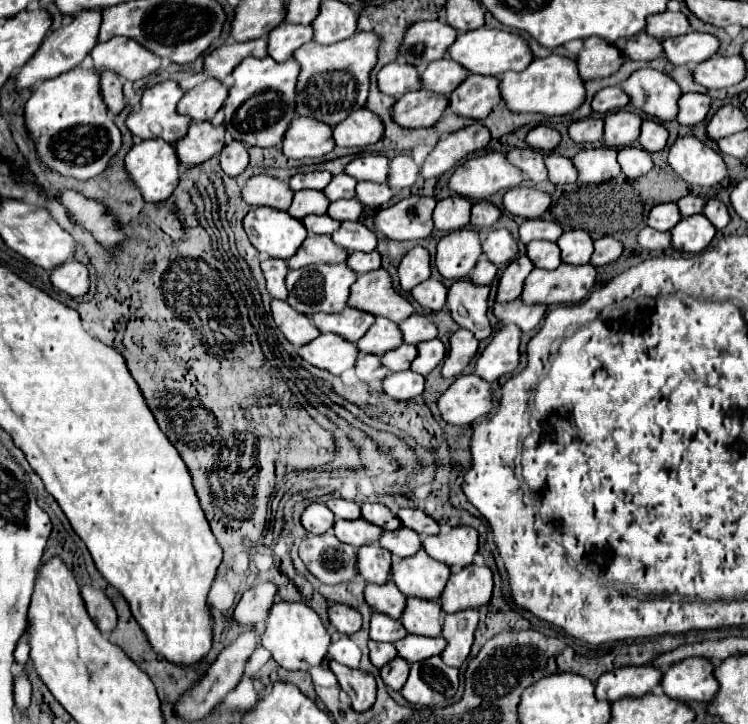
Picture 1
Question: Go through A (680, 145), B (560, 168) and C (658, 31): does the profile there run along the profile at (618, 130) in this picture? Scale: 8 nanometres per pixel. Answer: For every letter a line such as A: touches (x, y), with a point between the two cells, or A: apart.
A: apart
B: apart
C: apart

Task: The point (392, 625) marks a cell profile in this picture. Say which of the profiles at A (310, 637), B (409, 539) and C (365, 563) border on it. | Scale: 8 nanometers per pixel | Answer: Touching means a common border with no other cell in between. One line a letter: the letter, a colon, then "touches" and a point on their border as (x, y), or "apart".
A: apart
B: apart
C: apart

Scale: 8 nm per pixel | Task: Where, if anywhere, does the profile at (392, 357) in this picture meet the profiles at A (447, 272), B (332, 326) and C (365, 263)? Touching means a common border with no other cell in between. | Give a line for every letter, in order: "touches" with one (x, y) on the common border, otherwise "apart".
A: apart
B: apart
C: apart

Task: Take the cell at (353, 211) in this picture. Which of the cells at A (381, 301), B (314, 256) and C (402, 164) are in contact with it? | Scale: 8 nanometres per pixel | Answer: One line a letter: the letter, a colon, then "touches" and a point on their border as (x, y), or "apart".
A: apart
B: apart
C: apart

